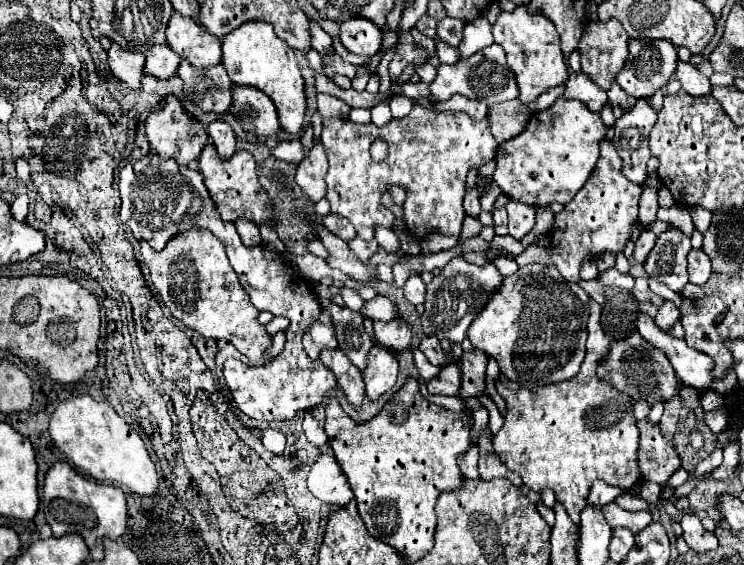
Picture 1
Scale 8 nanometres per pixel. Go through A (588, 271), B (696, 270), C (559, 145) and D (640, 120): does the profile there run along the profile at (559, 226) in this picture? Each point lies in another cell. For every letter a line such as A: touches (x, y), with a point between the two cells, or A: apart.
A: touches (580, 266)
B: apart
C: touches (589, 174)
D: touches (621, 165)

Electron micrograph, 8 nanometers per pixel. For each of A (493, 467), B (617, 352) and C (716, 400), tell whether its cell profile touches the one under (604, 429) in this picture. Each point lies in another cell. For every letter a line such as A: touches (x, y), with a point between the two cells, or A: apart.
A: touches (503, 463)
B: touches (608, 383)
C: apart

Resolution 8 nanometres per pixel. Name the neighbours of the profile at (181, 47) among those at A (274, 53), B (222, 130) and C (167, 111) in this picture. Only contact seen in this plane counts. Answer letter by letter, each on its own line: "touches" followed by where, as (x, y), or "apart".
A: touches (221, 51)
B: apart
C: apart

